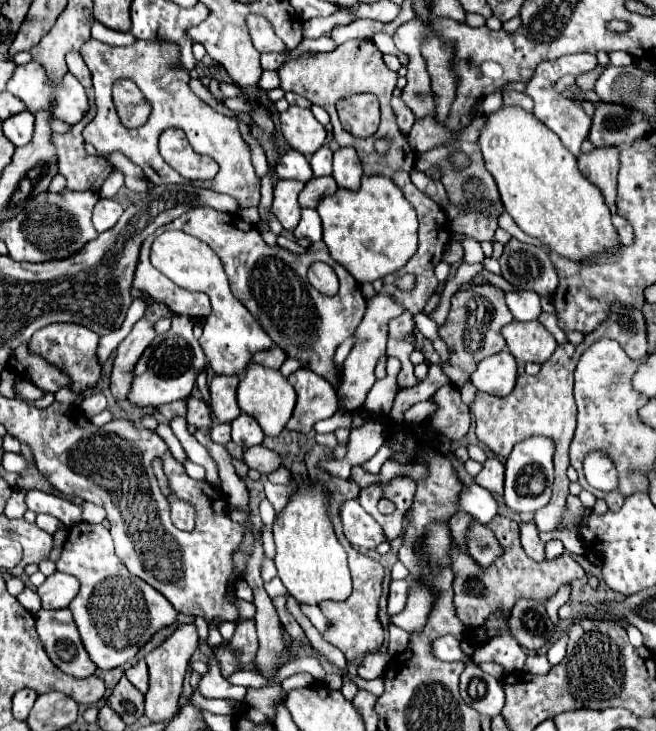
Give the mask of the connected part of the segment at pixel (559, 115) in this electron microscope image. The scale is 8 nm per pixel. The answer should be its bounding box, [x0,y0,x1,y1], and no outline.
[525,54,597,156]

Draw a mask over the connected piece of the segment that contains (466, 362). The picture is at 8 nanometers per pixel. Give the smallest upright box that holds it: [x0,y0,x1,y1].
[421,280,513,388]

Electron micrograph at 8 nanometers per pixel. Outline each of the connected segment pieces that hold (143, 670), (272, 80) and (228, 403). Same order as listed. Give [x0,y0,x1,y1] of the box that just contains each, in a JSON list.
[[125,660,149,694],[261,70,279,92],[209,376,241,422]]

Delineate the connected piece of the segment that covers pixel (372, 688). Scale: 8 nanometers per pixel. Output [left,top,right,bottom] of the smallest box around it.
[347,674,383,696]

